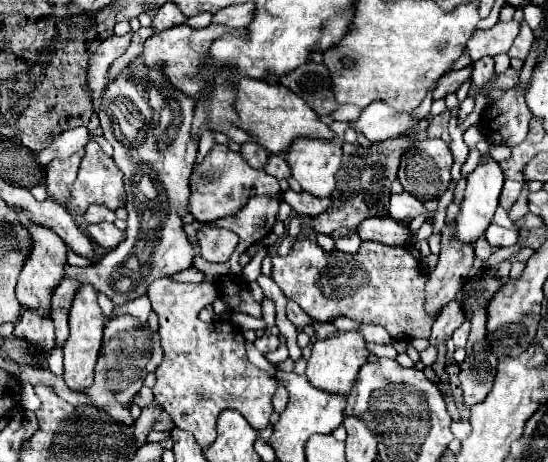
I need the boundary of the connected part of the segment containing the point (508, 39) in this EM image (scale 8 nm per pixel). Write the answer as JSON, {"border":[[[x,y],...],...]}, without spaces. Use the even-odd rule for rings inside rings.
{"border":[[[514,20],[508,24],[498,22],[490,30],[476,30],[468,42],[468,52],[470,52],[472,60],[508,52],[518,32],[520,32],[520,22],[514,22]]]}

